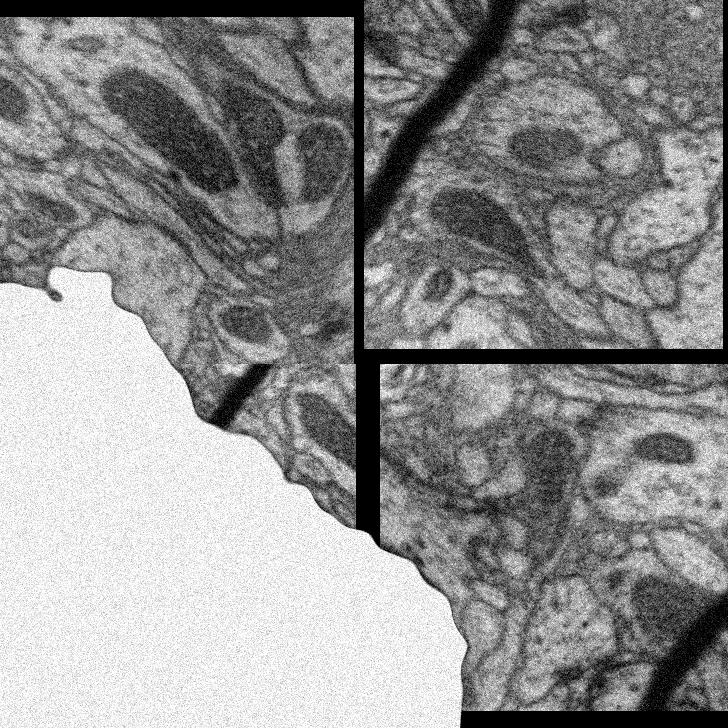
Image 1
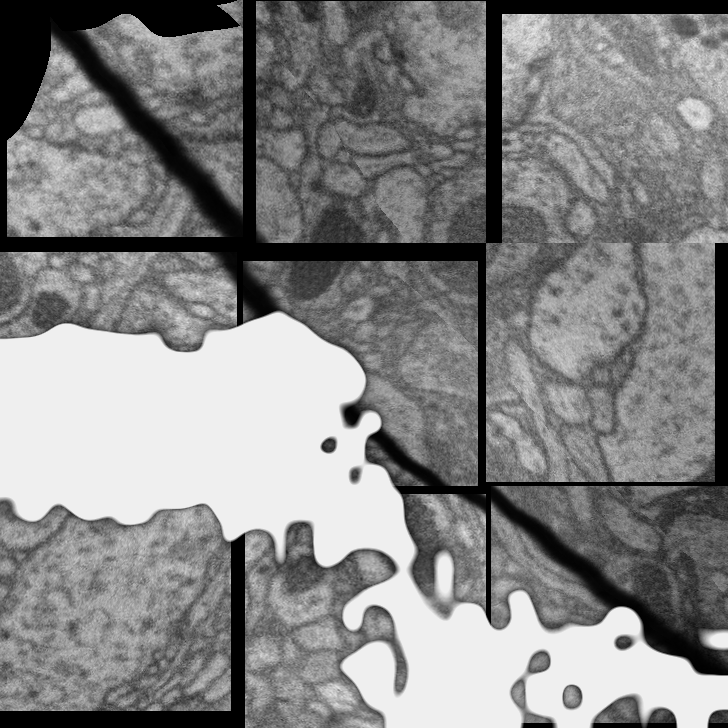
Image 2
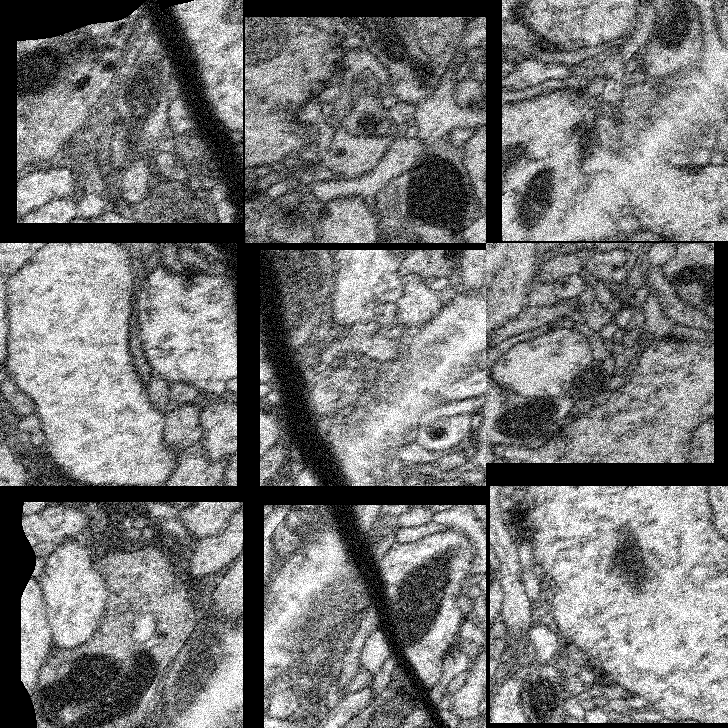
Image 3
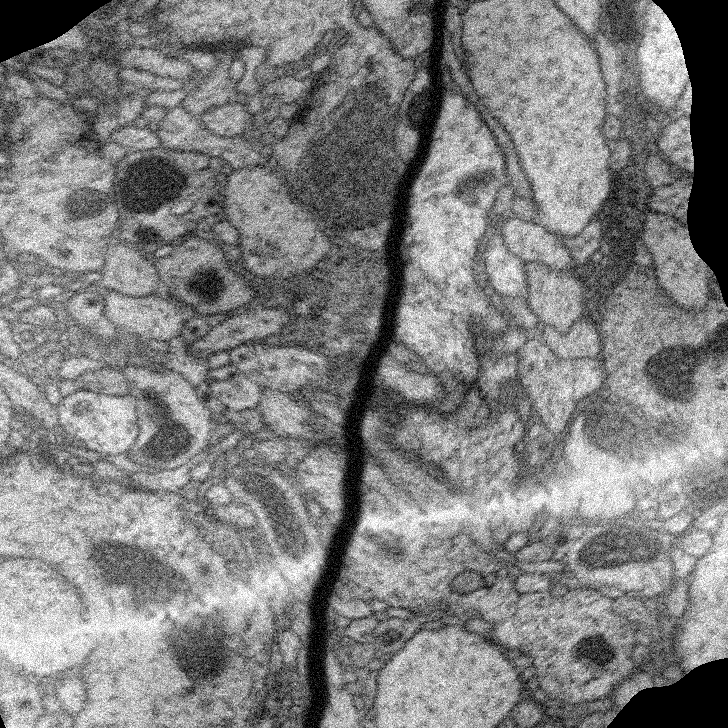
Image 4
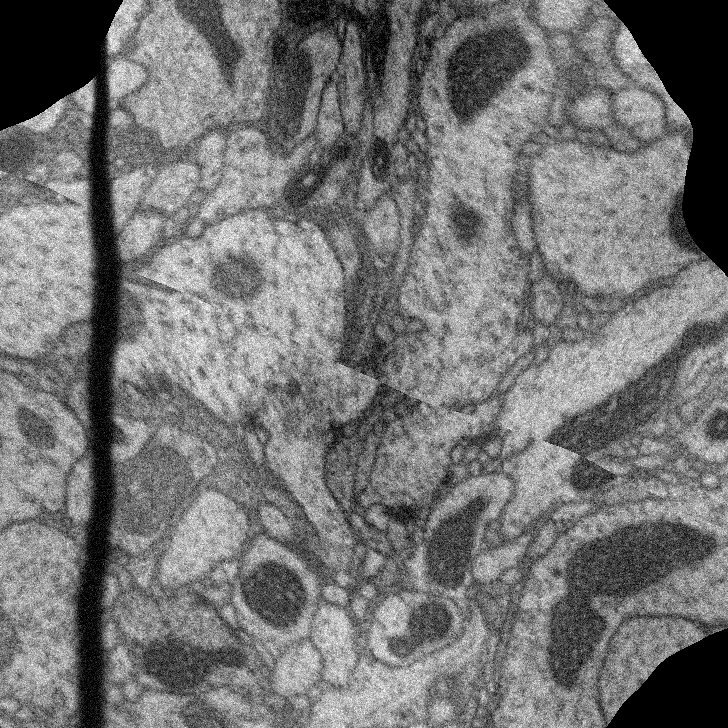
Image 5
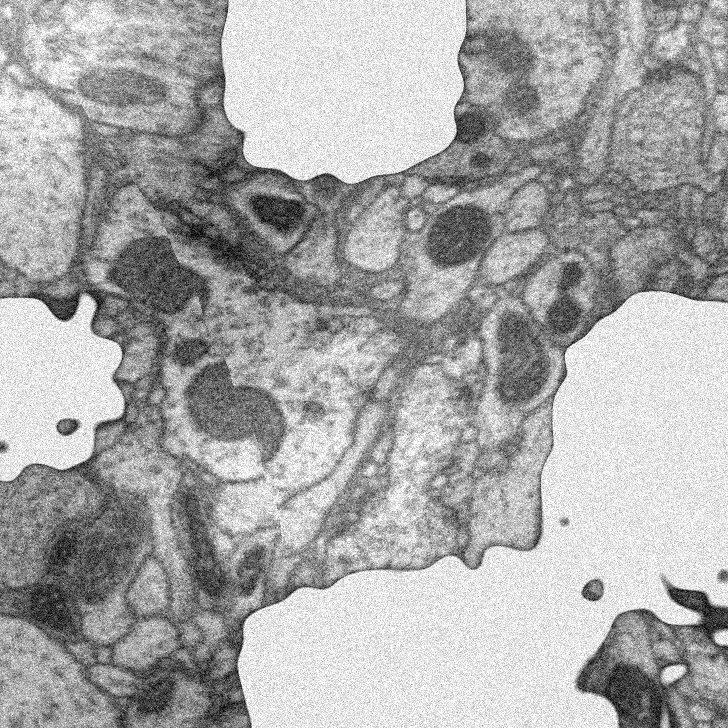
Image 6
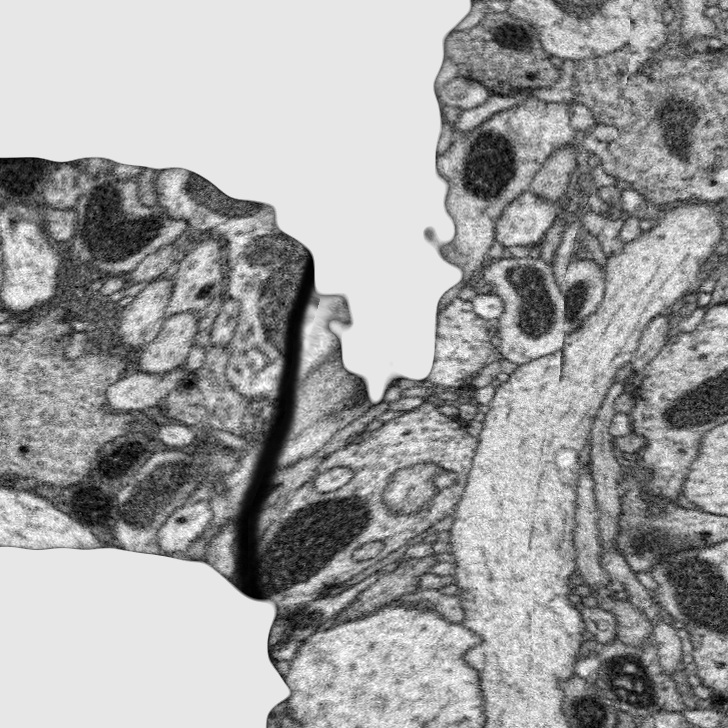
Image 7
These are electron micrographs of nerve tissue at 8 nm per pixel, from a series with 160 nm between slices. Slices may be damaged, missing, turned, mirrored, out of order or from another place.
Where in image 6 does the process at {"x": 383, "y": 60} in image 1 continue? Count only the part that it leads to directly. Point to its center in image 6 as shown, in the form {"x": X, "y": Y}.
{"x": 667, "y": 46}

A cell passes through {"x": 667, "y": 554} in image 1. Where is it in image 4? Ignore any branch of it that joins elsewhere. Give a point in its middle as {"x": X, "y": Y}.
{"x": 153, "y": 316}

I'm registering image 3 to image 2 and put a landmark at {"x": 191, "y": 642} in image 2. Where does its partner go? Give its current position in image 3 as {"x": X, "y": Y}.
{"x": 558, "y": 671}

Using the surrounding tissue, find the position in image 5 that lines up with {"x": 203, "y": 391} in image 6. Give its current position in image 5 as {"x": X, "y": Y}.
{"x": 218, "y": 265}

